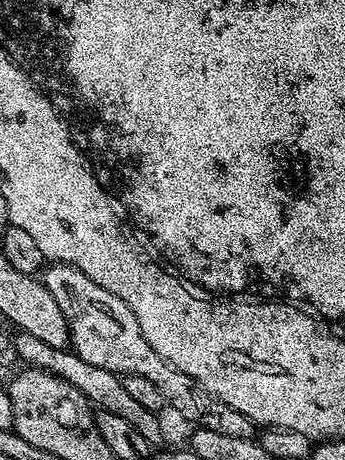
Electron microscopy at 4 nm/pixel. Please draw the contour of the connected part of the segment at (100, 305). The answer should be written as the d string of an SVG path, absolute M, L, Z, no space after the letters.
M50 263L44 269L43 279L55 302L59 302L65 311L72 351L83 358L83 362L103 366L103 370L111 370L122 378L139 374L139 378L155 382L166 405L170 409L173 407L183 419L190 420L193 426L233 438L254 439L255 425L247 414L239 414L239 410L227 406L204 388L195 386L195 381L183 374L183 370L171 366L162 356L155 354L155 350L151 350L151 342L143 338L143 330L139 330L139 322L135 314L131 314L131 306L127 306L125 300L103 290L103 286L91 282L87 274L69 264Z

